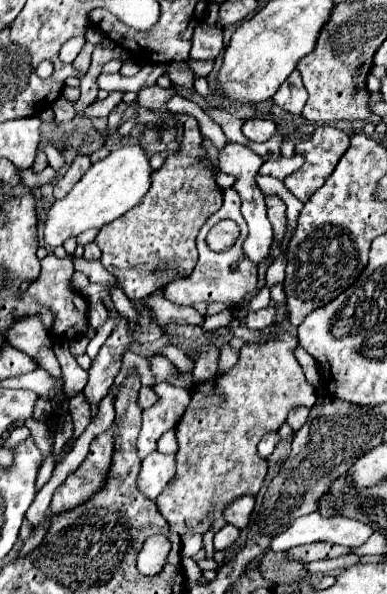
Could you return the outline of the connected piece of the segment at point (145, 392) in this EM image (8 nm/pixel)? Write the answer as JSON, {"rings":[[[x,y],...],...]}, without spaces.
{"rings":[[[142,387],[142,389],[140,389],[140,395],[138,395],[138,405],[140,405],[142,409],[152,407],[156,401],[158,401],[158,395],[154,393],[154,389],[148,389],[148,387]]]}

